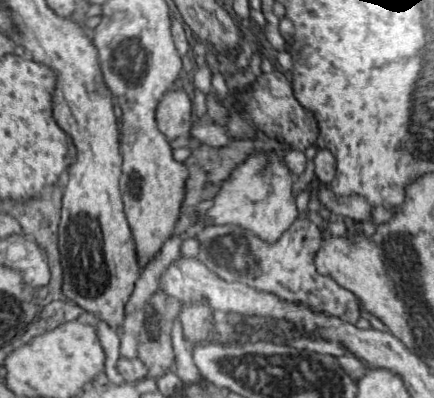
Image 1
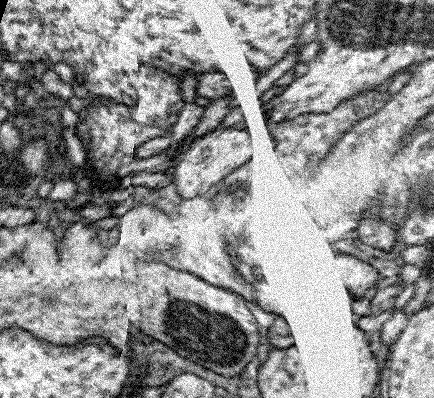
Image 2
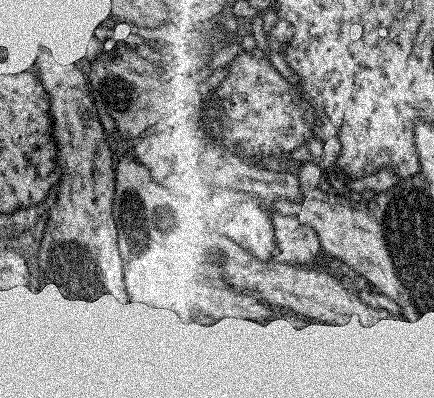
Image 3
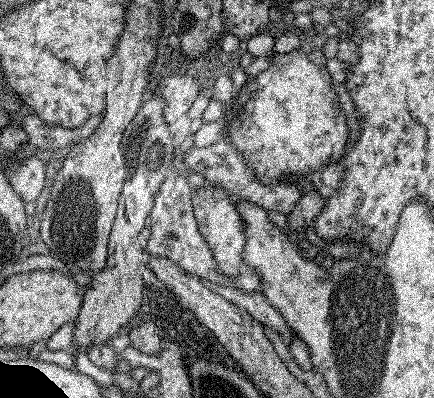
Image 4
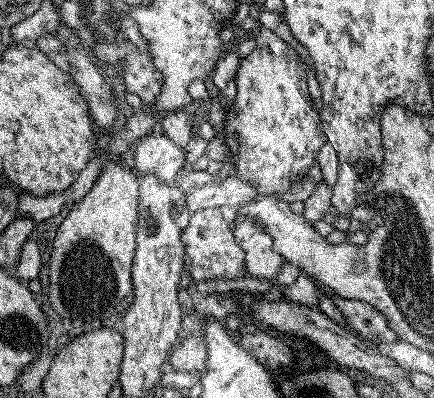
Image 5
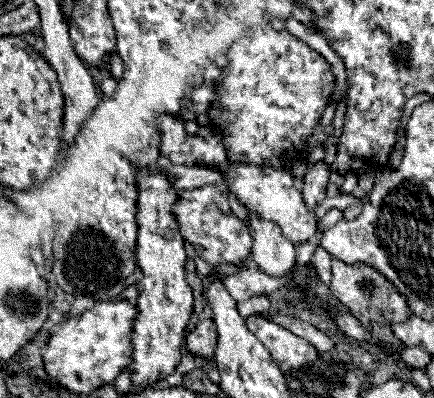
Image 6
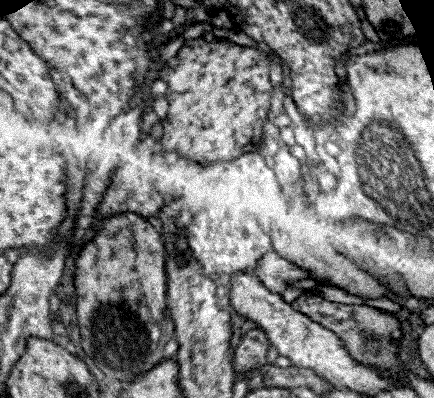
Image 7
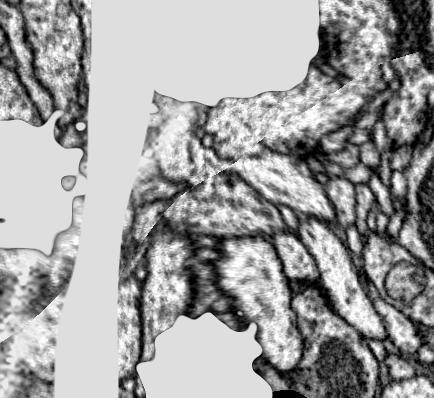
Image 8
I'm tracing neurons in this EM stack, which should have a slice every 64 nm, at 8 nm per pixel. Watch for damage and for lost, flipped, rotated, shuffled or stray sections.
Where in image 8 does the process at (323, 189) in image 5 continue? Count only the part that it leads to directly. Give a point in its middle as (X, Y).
(341, 197)

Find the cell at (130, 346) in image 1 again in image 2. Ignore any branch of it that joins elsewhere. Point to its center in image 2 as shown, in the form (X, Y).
(363, 305)

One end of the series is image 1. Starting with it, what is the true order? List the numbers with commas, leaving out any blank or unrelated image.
1, 2, 3, 4, 5, 6, 7, 8

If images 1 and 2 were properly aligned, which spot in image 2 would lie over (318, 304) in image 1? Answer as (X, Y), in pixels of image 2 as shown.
(358, 124)

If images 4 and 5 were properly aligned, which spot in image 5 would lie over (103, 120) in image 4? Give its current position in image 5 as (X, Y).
(93, 172)

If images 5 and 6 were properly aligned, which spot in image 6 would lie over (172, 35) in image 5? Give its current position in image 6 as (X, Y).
(150, 29)

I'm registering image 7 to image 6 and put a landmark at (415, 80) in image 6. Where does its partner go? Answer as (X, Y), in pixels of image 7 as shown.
(337, 43)

